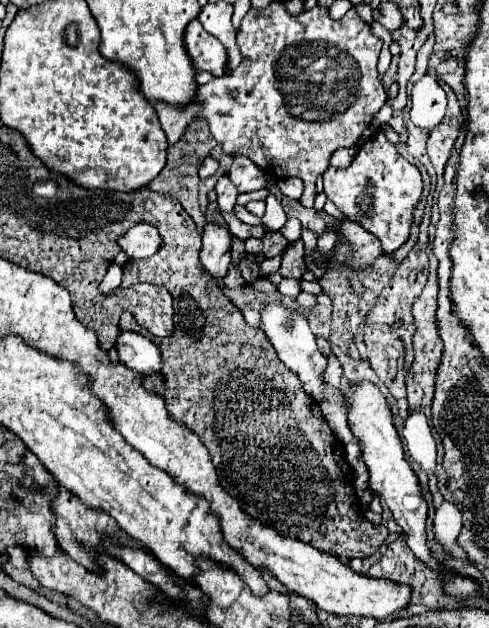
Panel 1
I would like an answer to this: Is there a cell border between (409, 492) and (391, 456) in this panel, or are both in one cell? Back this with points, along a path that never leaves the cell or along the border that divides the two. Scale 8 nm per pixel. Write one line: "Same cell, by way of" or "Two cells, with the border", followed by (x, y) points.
Same cell, by way of (403, 474)

